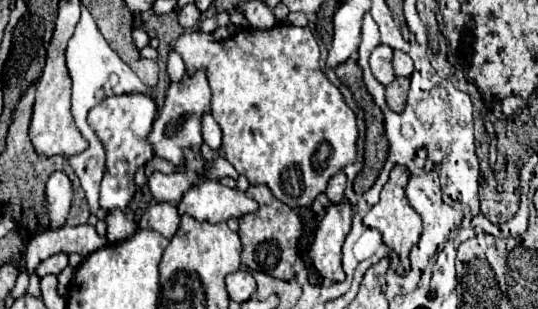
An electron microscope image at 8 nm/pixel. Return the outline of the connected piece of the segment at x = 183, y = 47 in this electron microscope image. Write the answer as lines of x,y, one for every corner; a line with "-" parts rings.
278,23
272,29
260,31
260,29
242,29
238,33
234,33
232,37
228,37
226,41
216,41
212,37
212,33
202,33
202,31
192,31
192,33
184,33
178,41
174,51
184,59
186,65
186,73
190,77
194,77
198,71
204,71
212,89
212,99
210,99
210,113
216,119
216,123
222,129
222,151
226,155
226,159
234,165
234,169
244,175
252,185
268,185
270,191
274,193
276,199
280,199
282,203
286,203
288,207
310,207
312,201
326,191
328,181
342,171
346,165
356,161
356,143
358,143
358,123
356,123
356,113
346,105
344,95
340,93
340,89
330,83
330,79
324,75
324,71
320,69
320,47
316,43
316,39
312,37
310,27
296,27
296,25
286,25
286,23

